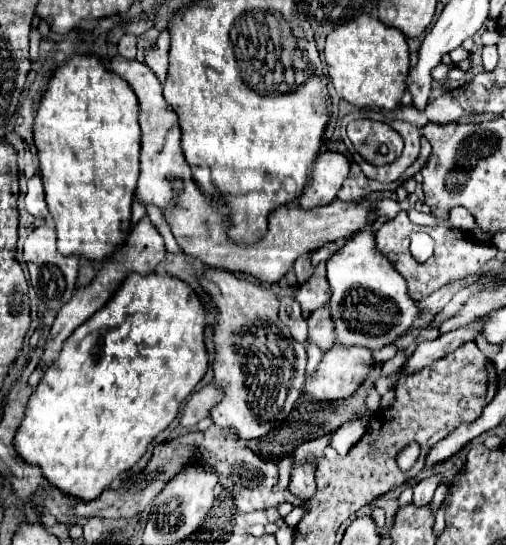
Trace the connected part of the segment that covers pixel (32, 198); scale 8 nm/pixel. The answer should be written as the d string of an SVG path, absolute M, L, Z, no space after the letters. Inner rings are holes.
M34 175L34 177L28 181L28 191L26 191L24 203L26 203L26 209L28 209L34 217L46 219L46 217L50 215L48 205L46 205L46 199L44 199L44 187L42 187L40 175Z

